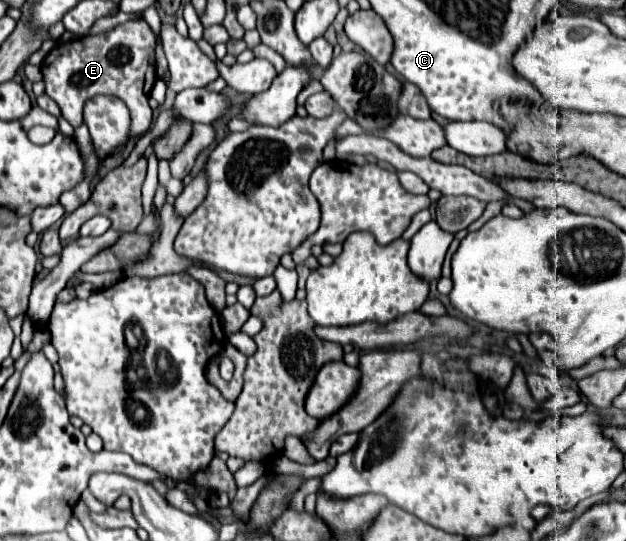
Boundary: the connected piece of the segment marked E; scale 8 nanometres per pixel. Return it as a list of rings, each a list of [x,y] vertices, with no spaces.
[[[142,20],[124,22],[108,32],[56,42],[52,52],[42,62],[46,94],[60,106],[62,116],[78,128],[84,104],[96,94],[112,94],[122,98],[132,116],[132,138],[144,134],[152,124],[152,108],[148,106],[150,90],[156,82],[156,36]]]

